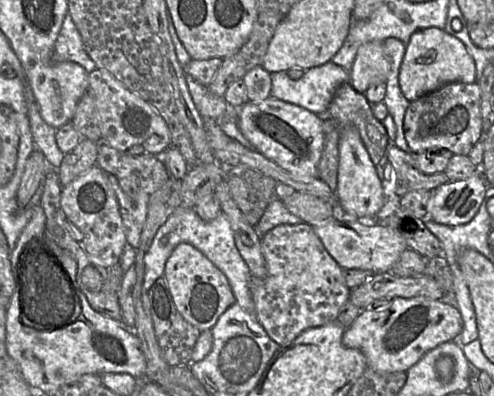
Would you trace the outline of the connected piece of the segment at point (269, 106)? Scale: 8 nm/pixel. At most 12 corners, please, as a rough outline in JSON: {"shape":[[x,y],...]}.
{"shape":[[241,106],[251,145],[296,181],[318,177],[325,133],[310,110]]}

